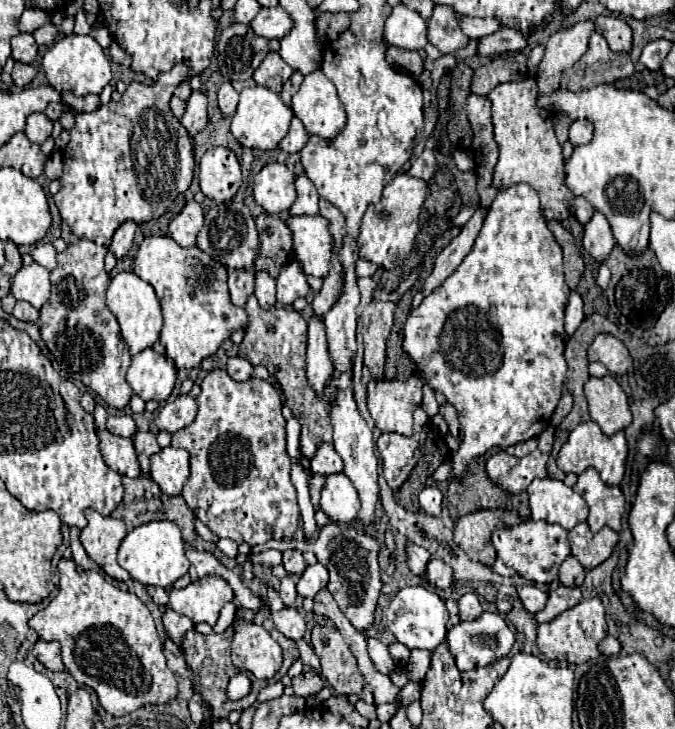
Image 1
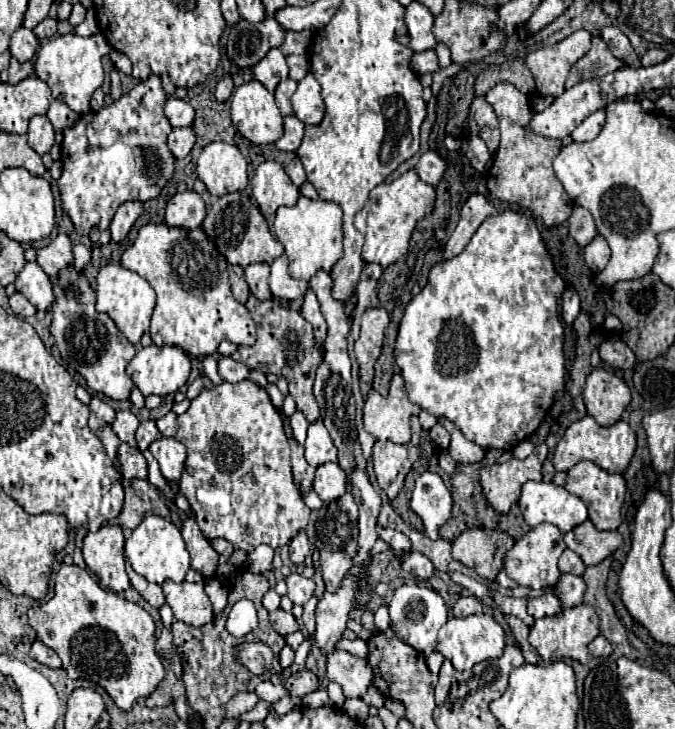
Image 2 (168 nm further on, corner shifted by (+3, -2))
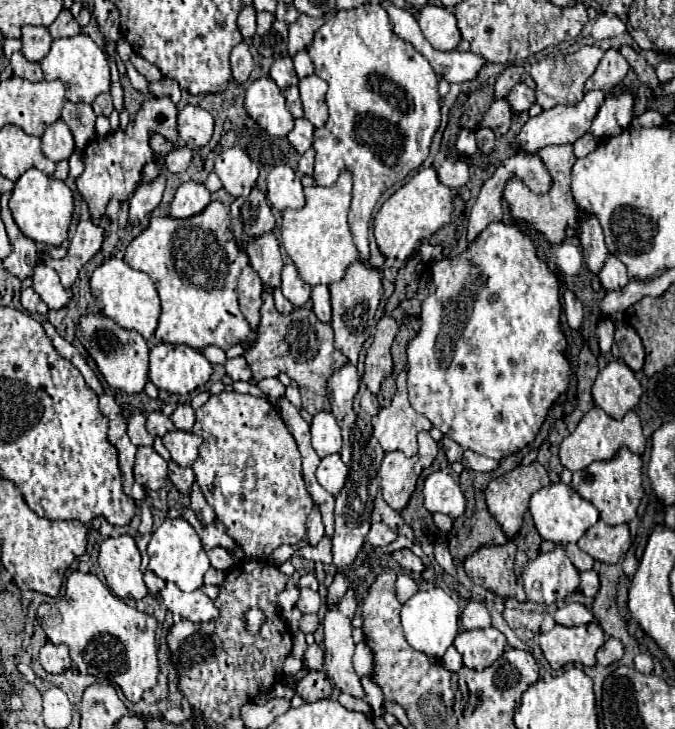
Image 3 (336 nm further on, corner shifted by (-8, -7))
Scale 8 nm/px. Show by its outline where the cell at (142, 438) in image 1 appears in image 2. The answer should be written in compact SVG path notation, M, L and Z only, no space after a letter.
M152 420L140 422L140 426L136 430L136 442L138 442L140 452L144 452L158 438L160 438L160 432L158 432L158 428L156 428L156 424Z

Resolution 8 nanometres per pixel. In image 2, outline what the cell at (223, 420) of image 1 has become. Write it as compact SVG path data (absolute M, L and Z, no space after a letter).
M242 380L238 384L222 382L212 390L204 388L200 396L192 400L188 412L178 416L176 440L180 440L188 450L180 492L190 502L206 538L224 538L234 548L252 552L260 544L268 544L270 548L286 546L306 528L312 510L306 508L300 490L292 480L290 446L282 430L282 418L262 386Z

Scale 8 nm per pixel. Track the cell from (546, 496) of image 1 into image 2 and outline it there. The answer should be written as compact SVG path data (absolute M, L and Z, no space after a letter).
M526 482L522 486L522 496L520 496L518 504L520 504L524 520L530 528L538 526L540 522L550 522L550 524L558 526L560 532L568 532L588 518L586 504L578 496L570 494L566 488L556 486L554 482Z

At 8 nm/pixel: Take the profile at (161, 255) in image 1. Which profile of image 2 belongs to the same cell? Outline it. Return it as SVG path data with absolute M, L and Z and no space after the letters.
M146 224L134 244L122 254L122 266L140 274L156 290L150 336L156 346L180 346L190 358L210 356L222 340L252 346L256 326L246 306L232 298L228 262L202 228L182 230L166 224Z

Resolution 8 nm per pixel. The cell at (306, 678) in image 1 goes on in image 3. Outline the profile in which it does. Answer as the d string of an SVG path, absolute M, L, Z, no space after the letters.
M309 671L295 687L295 693L301 695L309 703L327 699L331 695L331 691L333 691L333 685L323 671Z

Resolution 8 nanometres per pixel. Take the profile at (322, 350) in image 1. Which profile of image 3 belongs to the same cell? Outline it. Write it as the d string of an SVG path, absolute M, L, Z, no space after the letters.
M315 285L311 289L311 301L313 311L319 321L329 323L331 321L331 299L329 299L329 287L327 285Z

